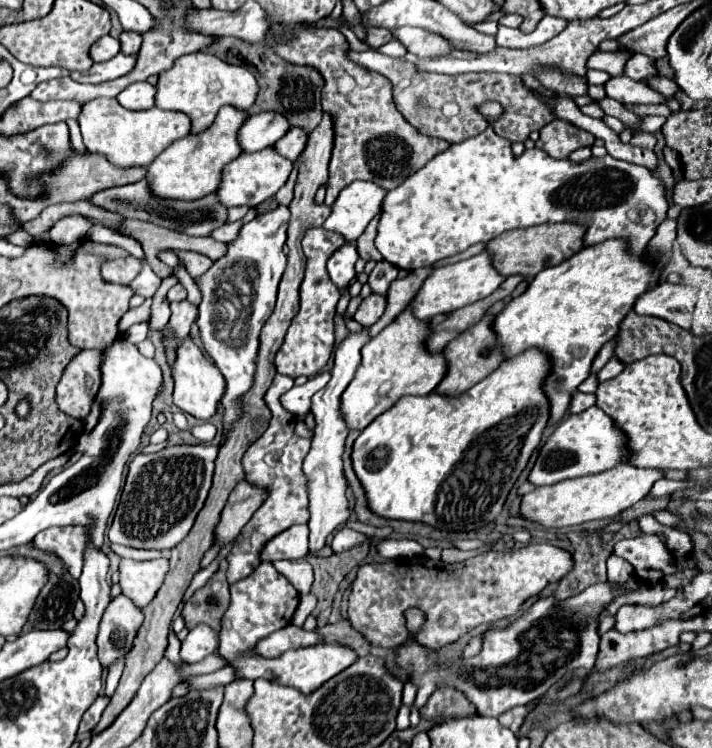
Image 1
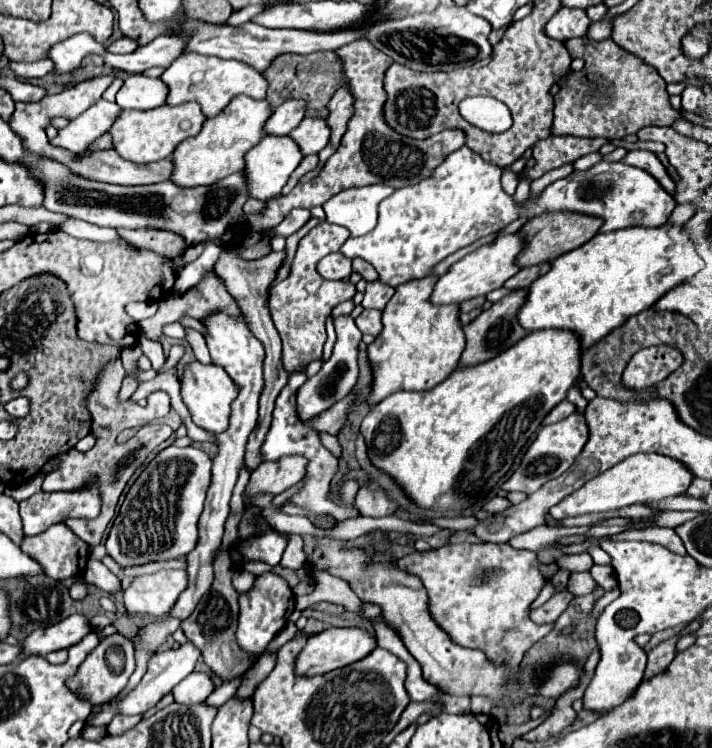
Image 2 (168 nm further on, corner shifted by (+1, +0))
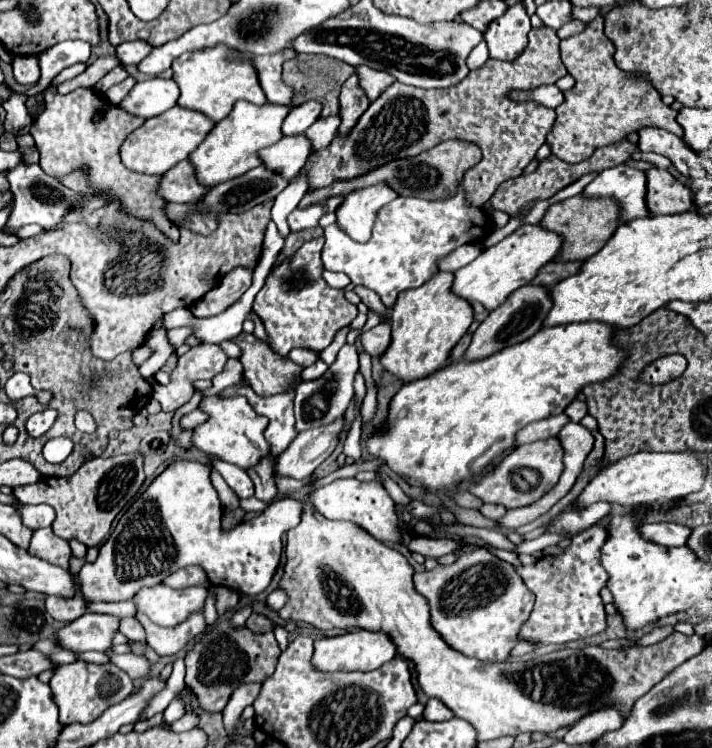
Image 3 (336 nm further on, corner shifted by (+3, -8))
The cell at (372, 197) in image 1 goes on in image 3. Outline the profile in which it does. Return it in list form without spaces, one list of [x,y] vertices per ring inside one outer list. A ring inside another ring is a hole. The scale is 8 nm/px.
[[[372,185],[364,191],[346,195],[342,205],[336,209],[336,225],[354,241],[364,243],[370,239],[372,223],[378,209],[396,199],[396,193],[388,185]]]

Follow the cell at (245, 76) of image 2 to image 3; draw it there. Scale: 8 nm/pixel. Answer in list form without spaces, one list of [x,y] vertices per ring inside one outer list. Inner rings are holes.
[[[220,45],[220,47],[208,49],[208,51],[180,55],[172,63],[172,71],[174,71],[172,79],[180,87],[178,105],[184,109],[200,111],[206,117],[210,117],[214,123],[222,121],[232,111],[232,105],[240,99],[250,101],[254,105],[266,103],[266,95],[260,89],[260,83],[258,83],[258,77],[256,77],[256,71],[252,69],[252,65],[232,63],[226,59],[226,53],[228,53],[228,47]]]

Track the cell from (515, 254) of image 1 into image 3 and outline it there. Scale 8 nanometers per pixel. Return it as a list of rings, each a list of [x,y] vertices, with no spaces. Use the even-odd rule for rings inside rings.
[[[580,195],[552,205],[540,223],[540,227],[558,233],[564,239],[554,261],[584,261],[586,257],[600,251],[600,247],[604,247],[618,225],[620,219],[616,215],[616,203],[610,199],[580,199]]]

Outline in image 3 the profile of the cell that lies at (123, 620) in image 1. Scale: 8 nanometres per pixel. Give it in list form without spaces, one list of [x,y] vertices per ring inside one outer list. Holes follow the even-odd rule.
[[[74,661],[70,665],[60,665],[54,671],[54,677],[50,679],[50,687],[56,699],[56,705],[60,709],[60,721],[64,725],[68,723],[90,723],[96,717],[100,717],[112,703],[120,703],[126,699],[134,683],[126,671],[122,671],[114,663],[84,663],[84,661]]]

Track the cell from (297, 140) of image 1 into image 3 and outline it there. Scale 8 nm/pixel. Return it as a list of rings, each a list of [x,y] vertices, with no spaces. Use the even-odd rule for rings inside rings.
[[[320,117],[314,125],[310,125],[304,133],[304,137],[312,143],[312,151],[322,151],[326,149],[332,139],[336,137],[336,129],[340,125],[340,117]]]

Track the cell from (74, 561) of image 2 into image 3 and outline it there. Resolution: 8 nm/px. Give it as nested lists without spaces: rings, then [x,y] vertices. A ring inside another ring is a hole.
[[[50,527],[34,531],[28,553],[34,557],[40,557],[52,565],[58,565],[62,569],[70,569],[70,559],[72,559],[70,543],[56,537]]]

